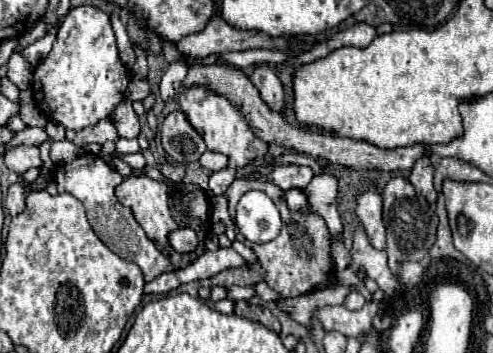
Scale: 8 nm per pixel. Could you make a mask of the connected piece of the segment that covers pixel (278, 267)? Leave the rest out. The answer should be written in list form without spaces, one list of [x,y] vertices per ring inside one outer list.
[[[236,179],[228,187],[228,191],[224,193],[226,199],[228,199],[228,210],[232,220],[235,221],[238,199],[252,189],[264,191],[274,201],[274,205],[278,207],[280,217],[282,217],[282,231],[270,243],[253,245],[236,230],[236,239],[256,253],[258,263],[264,271],[264,281],[268,283],[268,287],[272,291],[280,293],[282,297],[296,297],[296,295],[302,295],[302,293],[308,293],[308,291],[318,291],[318,289],[326,289],[326,287],[334,285],[336,277],[334,277],[334,265],[330,265],[330,235],[328,235],[328,227],[326,227],[324,219],[320,215],[310,215],[310,213],[290,213],[288,207],[286,207],[286,201],[282,199],[284,191],[280,187],[276,187],[272,181],[262,183],[262,181]]]

